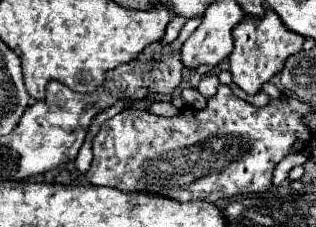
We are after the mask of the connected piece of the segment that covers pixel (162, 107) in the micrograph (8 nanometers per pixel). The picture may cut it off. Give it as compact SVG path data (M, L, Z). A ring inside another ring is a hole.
M154 102L150 106L150 112L162 114L162 116L176 116L176 114L180 114L180 110L176 106L172 106L170 102Z

